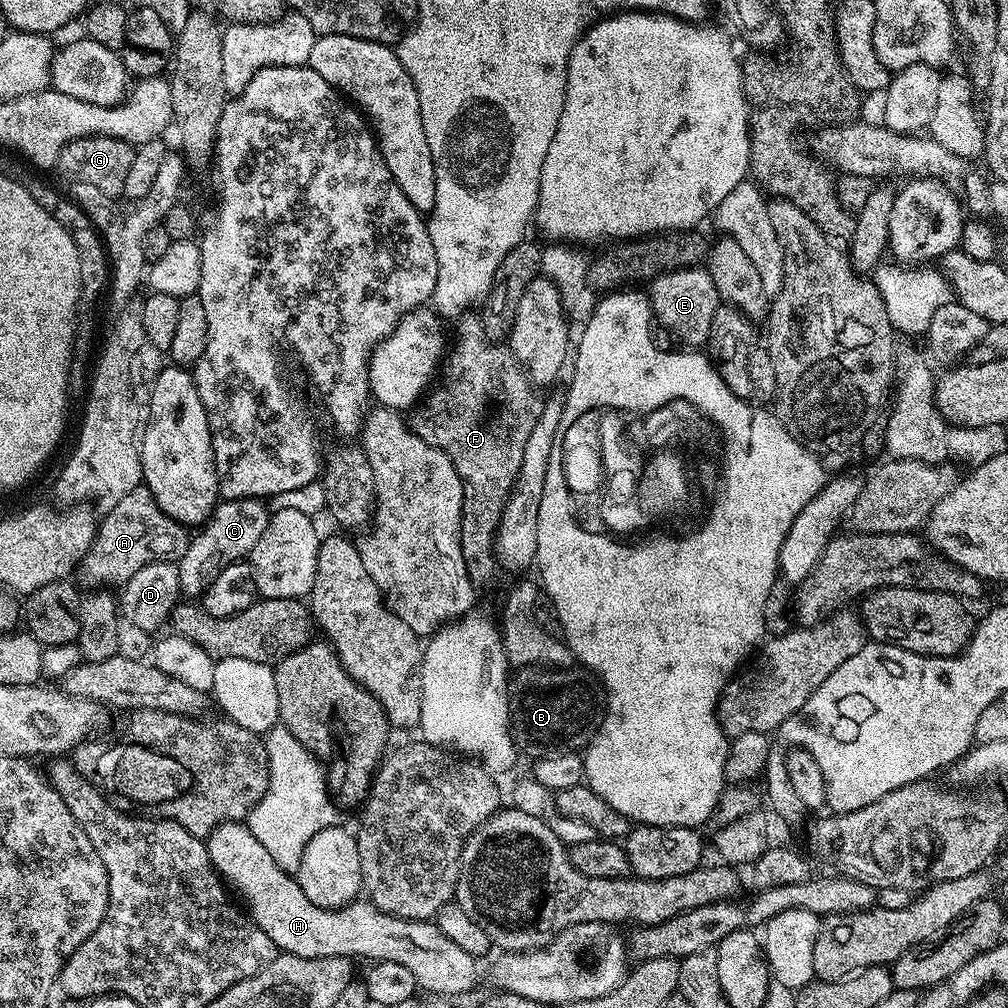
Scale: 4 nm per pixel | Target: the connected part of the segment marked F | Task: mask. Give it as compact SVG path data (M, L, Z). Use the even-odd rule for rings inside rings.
M479 315L461 316L455 328L456 345L453 348L451 345L442 364L444 381L441 382L440 388L433 387L419 401L418 407L411 413L413 416L412 420L410 416L410 427L427 444L431 444L433 448L441 448L452 459L454 470L458 470L462 478L464 487L460 527L462 558L466 558L466 570L473 585L481 586L480 584L486 583L495 572L498 572L498 561L494 551L496 531L500 525L502 510L522 470L522 454L526 451L526 442L530 442L534 424L542 414L545 397L536 393L539 392L537 385L533 384L528 371L507 343L497 342L484 333Z

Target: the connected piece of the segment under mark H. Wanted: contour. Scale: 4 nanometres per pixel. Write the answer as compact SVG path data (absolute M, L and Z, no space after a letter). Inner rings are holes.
M247 823L223 824L214 829L206 838L208 853L217 872L226 881L227 887L244 899L243 907L250 919L264 931L266 938L274 942L281 953L302 958L326 958L327 956L365 956L368 962L389 960L398 962L414 974L417 989L433 992L436 996L460 996L476 984L477 957L466 954L466 950L450 942L434 922L426 920L403 920L378 910L367 899L357 898L345 908L319 908L306 898L295 875L282 871L280 864L270 858L263 840L254 838Z

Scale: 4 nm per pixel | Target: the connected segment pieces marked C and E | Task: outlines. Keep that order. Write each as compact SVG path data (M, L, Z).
M242 498L241 500L224 500L217 503L216 509L208 517L200 532L189 539L186 554L176 564L180 594L184 598L203 597L204 591L226 570L226 566L239 564L251 557L258 538L262 538L262 530L266 530L269 505L263 499Z
M697 266L695 268L679 268L673 272L663 272L651 281L652 296L650 292L650 307L653 317L660 316L660 324L676 340L681 340L681 345L692 350L700 350L708 343L710 334L710 322L714 322L714 314L722 302L718 294L718 286L714 286L714 278L708 273L707 267Z

